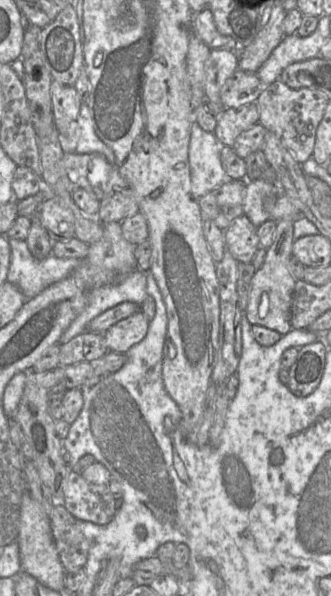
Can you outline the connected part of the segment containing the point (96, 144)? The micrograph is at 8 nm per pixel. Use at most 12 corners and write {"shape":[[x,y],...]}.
{"shape":[[82,101],[77,120],[59,136],[64,154],[102,154],[115,156],[96,135]]}

